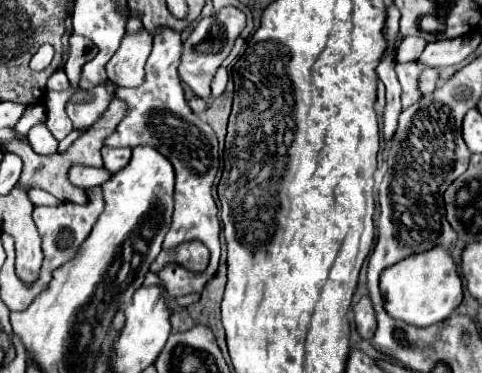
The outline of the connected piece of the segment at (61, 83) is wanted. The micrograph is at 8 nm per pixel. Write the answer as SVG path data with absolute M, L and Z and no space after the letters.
M57 70L49 80L47 80L47 88L49 90L65 90L69 86L69 80L65 76L63 70Z

